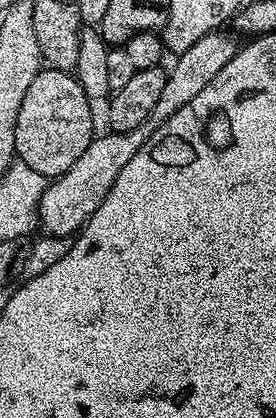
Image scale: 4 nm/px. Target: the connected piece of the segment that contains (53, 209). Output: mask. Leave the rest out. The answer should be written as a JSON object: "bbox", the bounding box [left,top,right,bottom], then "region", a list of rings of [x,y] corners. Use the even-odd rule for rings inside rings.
{"bbox":[38,29,240,236],"region":[[[227,29],[210,31],[208,35],[201,37],[201,41],[197,41],[197,45],[189,45],[189,49],[178,55],[174,60],[175,64],[169,67],[161,101],[157,101],[157,109],[153,109],[150,119],[146,119],[141,126],[132,131],[96,134],[89,149],[85,149],[85,153],[77,157],[73,169],[48,182],[39,203],[38,226],[43,226],[43,231],[48,236],[74,236],[83,224],[93,217],[93,213],[97,213],[101,201],[105,201],[109,189],[113,189],[117,173],[121,173],[121,169],[129,165],[133,153],[137,153],[137,149],[141,149],[141,145],[145,145],[149,136],[169,117],[173,117],[177,109],[189,105],[189,101],[193,101],[193,97],[197,97],[197,93],[201,93],[201,89],[205,89],[205,85],[209,85],[209,81],[213,81],[213,77],[217,77],[217,73],[221,73],[221,69],[225,69],[229,61],[233,61],[239,48],[240,44],[235,43],[234,37]]]}

